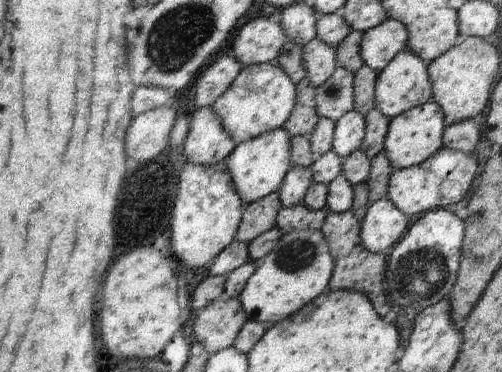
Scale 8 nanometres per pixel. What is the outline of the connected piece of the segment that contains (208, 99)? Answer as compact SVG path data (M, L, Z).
M224 55L208 66L194 84L196 110L211 105L231 84L243 69L232 55Z

